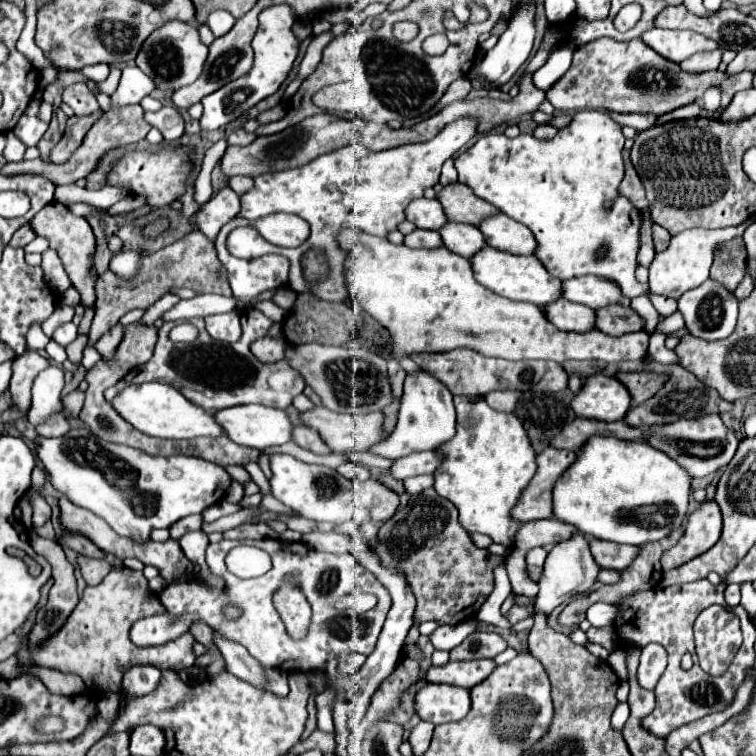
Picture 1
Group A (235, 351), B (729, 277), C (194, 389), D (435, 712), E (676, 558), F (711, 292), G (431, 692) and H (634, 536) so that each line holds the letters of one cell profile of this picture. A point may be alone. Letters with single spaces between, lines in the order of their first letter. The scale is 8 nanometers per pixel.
A C
B
D G
E
F
H

